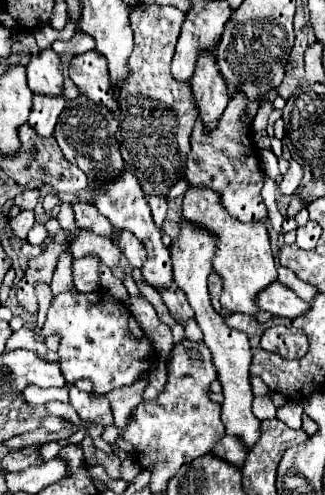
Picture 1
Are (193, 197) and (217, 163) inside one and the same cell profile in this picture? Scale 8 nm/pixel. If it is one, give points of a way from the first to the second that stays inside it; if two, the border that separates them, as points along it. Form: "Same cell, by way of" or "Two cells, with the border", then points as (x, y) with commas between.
Two cells, with the border (189, 184), (211, 188), (214, 192), (217, 192), (219, 197), (222, 197), (225, 209), (234, 218), (238, 218), (238, 220), (245, 223), (265, 223)

